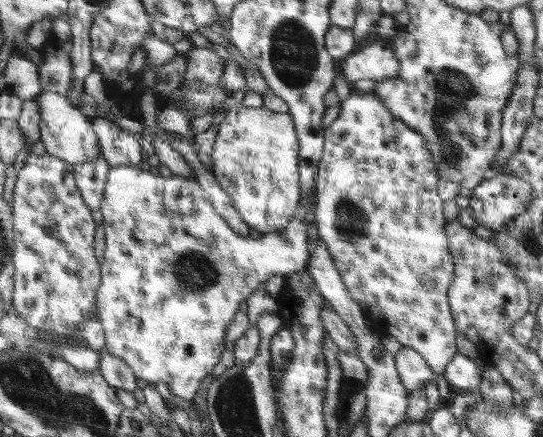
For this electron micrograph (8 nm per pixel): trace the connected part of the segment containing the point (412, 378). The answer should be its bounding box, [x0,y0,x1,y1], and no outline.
[394,346,438,393]

